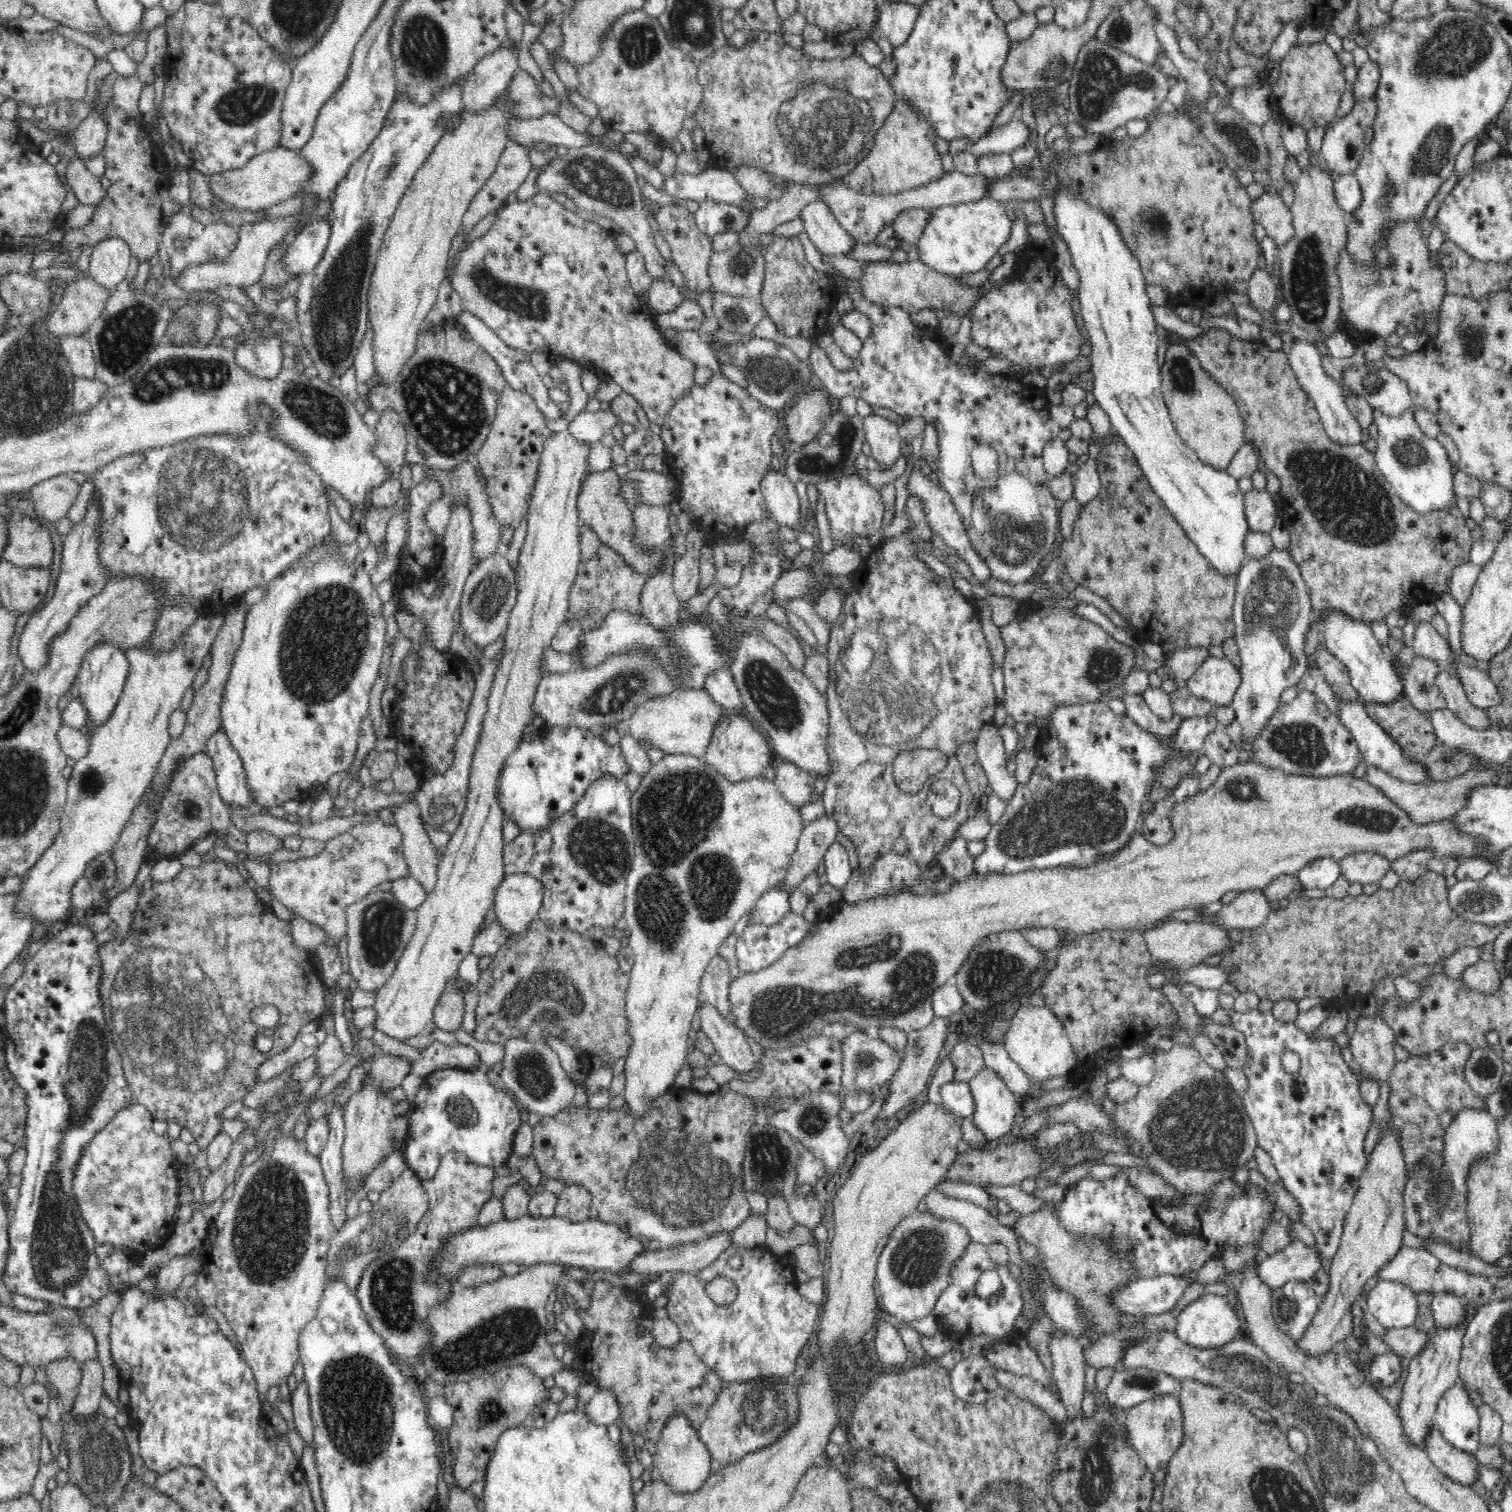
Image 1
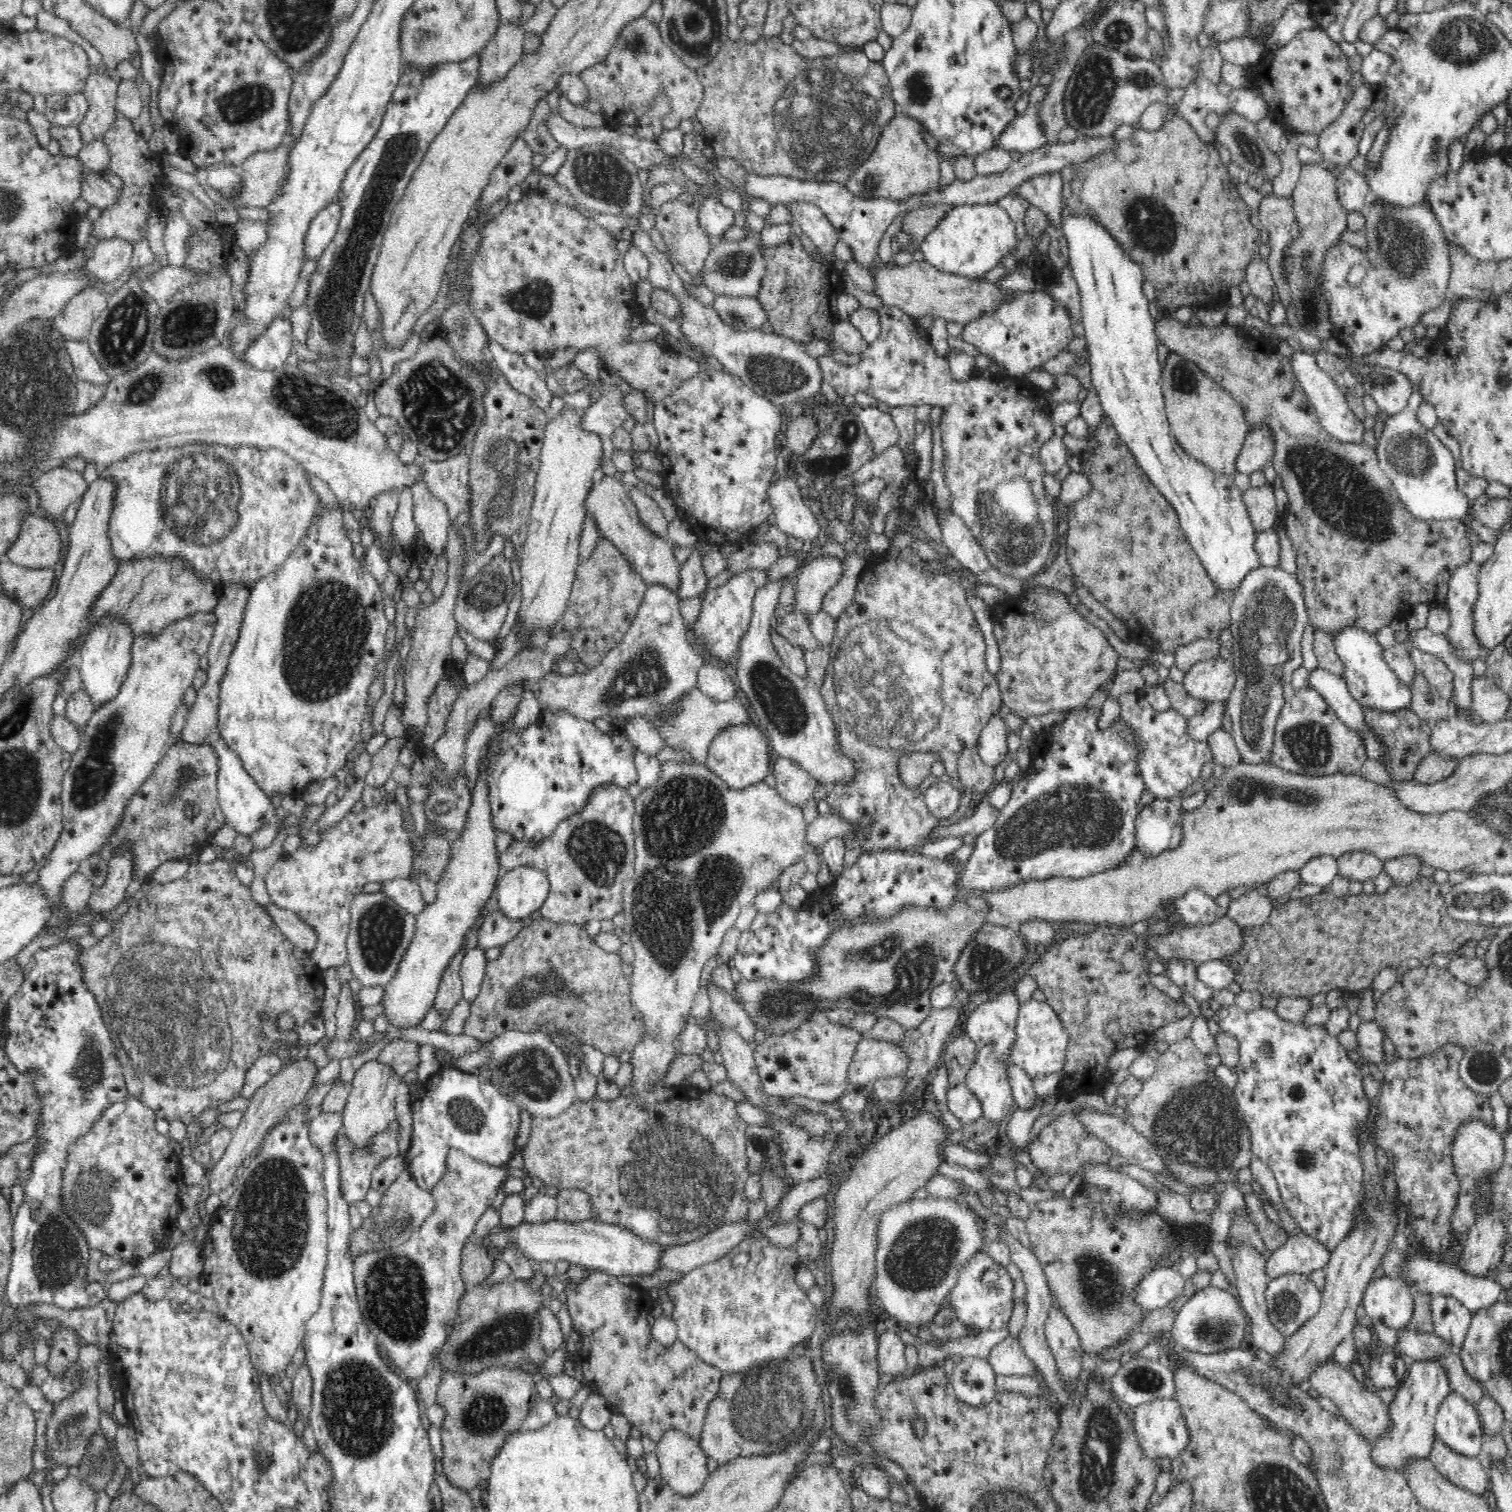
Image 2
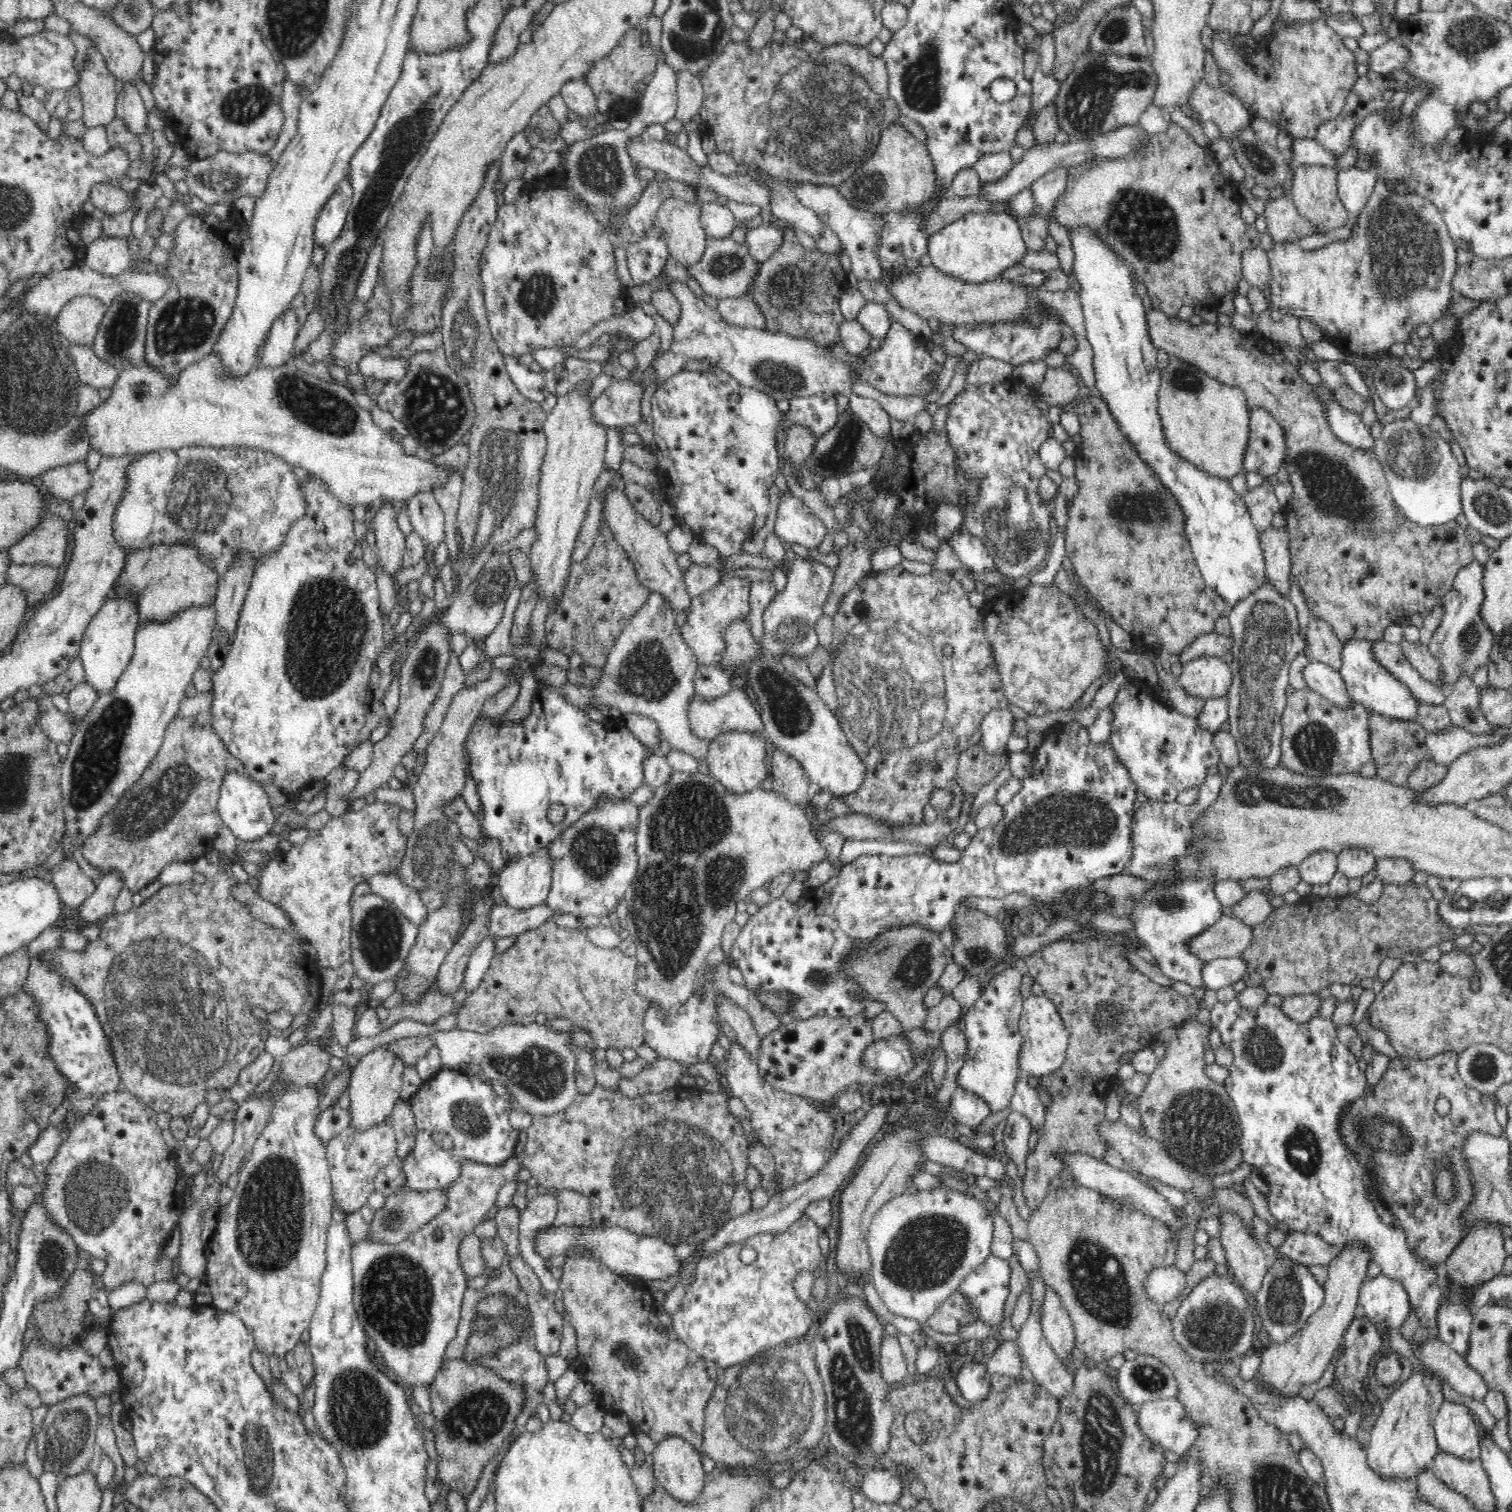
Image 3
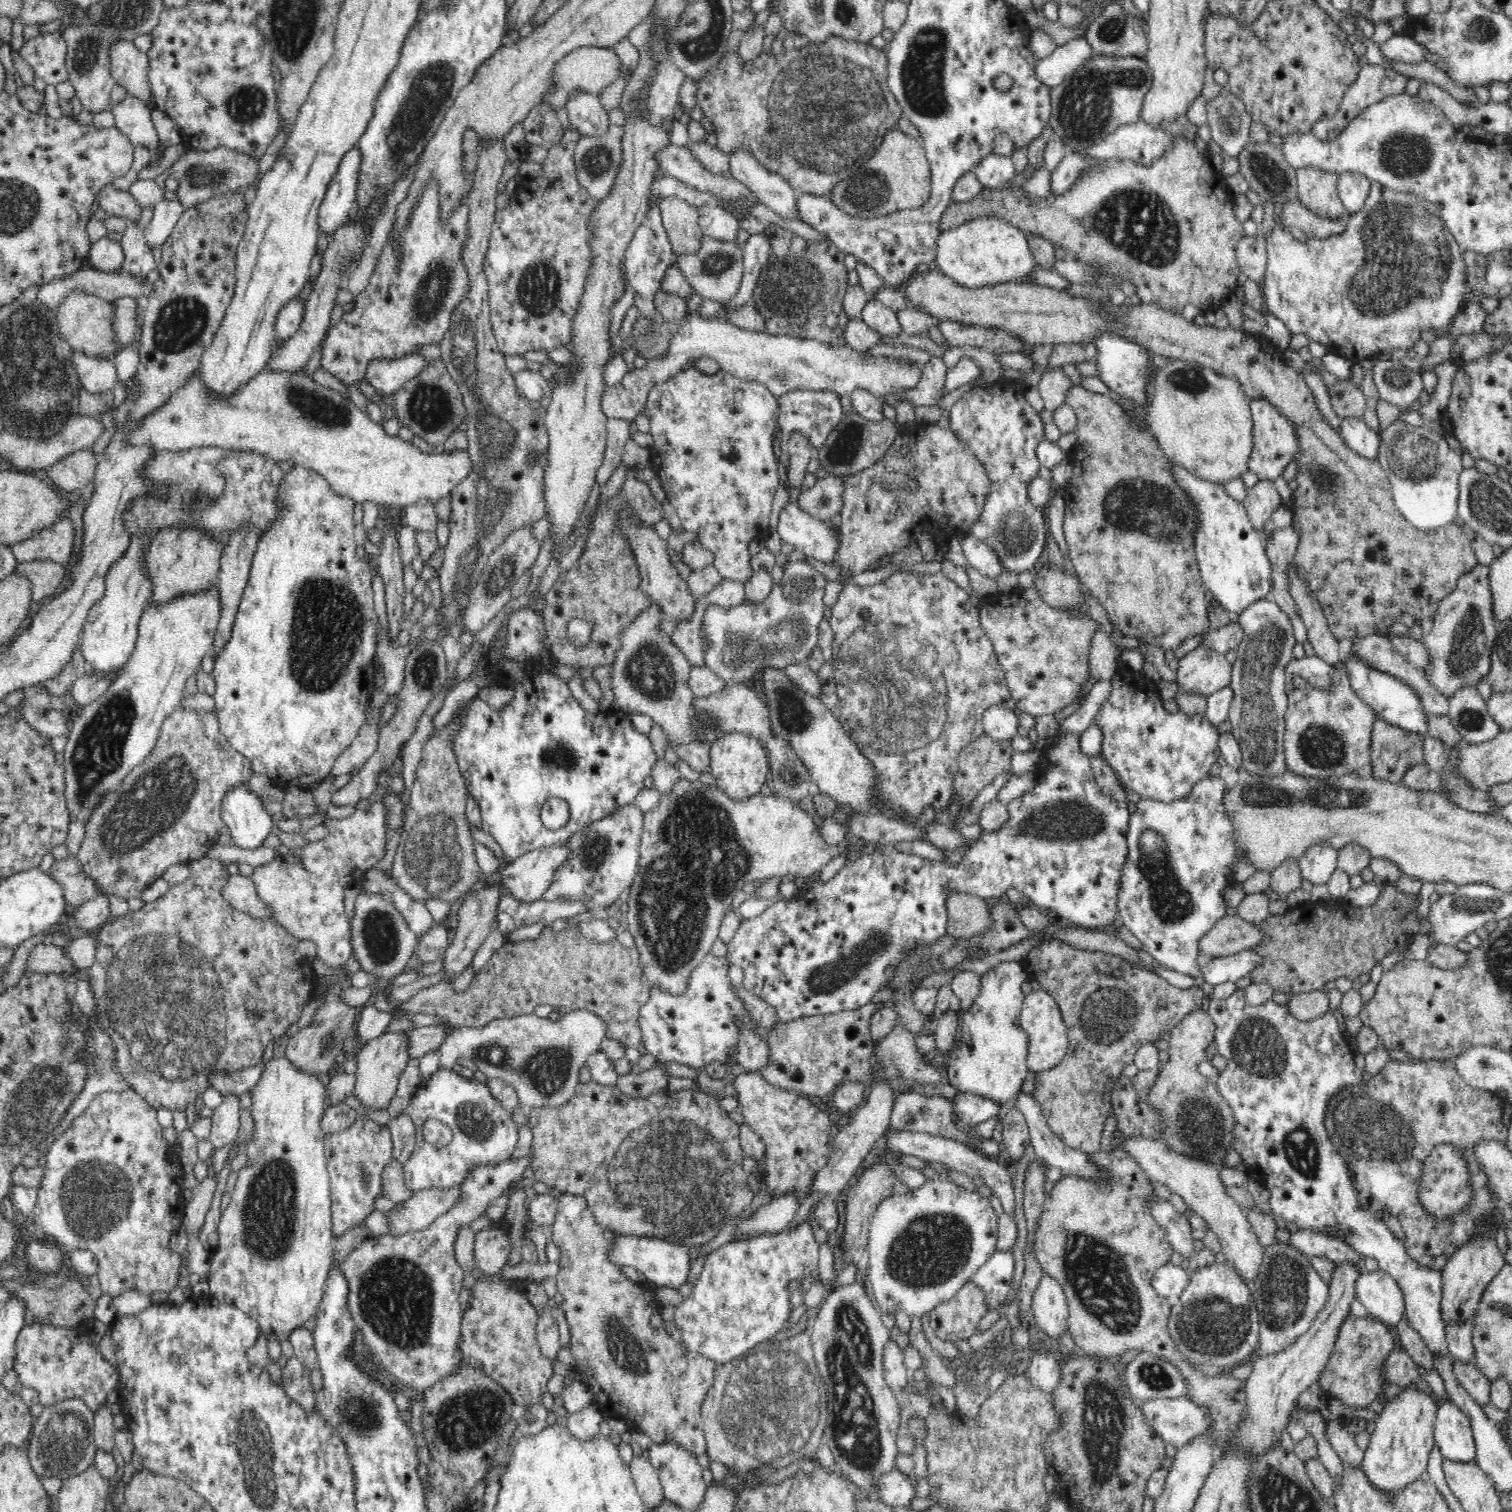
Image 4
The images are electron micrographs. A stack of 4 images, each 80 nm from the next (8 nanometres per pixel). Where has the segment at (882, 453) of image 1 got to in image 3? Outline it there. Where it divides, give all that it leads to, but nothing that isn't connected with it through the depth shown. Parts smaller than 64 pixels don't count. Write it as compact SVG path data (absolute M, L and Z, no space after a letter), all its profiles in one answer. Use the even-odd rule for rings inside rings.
M852 393L849 396L850 410L862 419L866 426L880 439L893 440L891 436L891 416L881 407L879 402L868 398L856 397Z

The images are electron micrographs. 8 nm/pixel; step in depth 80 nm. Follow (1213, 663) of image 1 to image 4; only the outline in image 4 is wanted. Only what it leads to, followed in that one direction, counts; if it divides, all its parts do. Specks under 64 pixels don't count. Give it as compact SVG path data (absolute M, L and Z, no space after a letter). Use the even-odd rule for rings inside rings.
M1197 646L1179 660L1177 684L1186 693L1207 697L1229 686L1231 668L1225 655L1208 646Z

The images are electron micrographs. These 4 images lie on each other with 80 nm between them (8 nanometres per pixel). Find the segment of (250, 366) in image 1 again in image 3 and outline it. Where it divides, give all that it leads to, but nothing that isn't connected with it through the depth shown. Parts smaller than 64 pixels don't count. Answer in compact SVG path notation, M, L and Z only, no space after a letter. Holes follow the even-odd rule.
M289 309L284 311L271 326L262 348L259 349L259 366L279 367L289 362L294 352L296 334L300 322L296 312Z

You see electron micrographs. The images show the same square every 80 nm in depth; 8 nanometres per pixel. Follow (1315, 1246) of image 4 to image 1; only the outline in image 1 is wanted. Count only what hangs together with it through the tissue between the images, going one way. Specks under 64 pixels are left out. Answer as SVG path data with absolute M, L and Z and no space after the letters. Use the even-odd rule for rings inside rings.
M1293 1240L1282 1251L1269 1256L1260 1264L1260 1281L1275 1291L1290 1281L1308 1282L1319 1269L1316 1252L1300 1240Z

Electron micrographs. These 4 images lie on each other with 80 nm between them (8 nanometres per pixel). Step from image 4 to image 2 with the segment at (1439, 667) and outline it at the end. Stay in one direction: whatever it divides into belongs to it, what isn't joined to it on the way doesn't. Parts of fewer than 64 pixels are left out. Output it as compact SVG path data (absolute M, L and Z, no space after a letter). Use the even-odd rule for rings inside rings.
M1469 561L1460 565L1452 572L1449 578L1448 592L1445 602L1450 607L1450 630L1447 632L1447 640L1452 648L1454 644L1460 648L1459 656L1463 661L1472 658L1484 659L1488 651L1479 646L1474 634L1475 622L1473 622L1473 607L1478 598L1478 576L1480 565Z

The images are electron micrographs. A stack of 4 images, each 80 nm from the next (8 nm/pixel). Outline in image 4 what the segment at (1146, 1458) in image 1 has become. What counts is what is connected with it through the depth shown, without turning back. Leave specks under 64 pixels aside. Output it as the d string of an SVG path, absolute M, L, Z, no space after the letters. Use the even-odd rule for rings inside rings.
M1186 1395L1150 1399L1140 1407L1147 1424L1161 1436L1165 1445L1172 1445L1176 1450L1206 1433L1211 1421L1207 1410Z

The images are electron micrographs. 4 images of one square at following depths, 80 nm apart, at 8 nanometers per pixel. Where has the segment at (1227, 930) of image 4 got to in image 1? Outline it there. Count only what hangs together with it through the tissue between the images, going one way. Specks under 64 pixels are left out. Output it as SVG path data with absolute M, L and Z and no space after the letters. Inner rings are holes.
M1174 918L1160 922L1156 926L1150 925L1144 928L1141 934L1148 953L1156 960L1178 967L1178 971L1201 965L1206 958L1212 957L1230 946L1228 931L1222 927L1208 925L1208 923L1180 921Z

